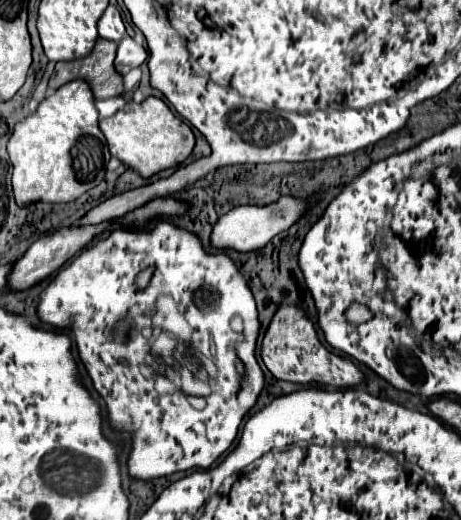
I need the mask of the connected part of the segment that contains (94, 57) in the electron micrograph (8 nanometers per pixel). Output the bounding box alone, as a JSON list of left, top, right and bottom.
[48,38,124,100]

